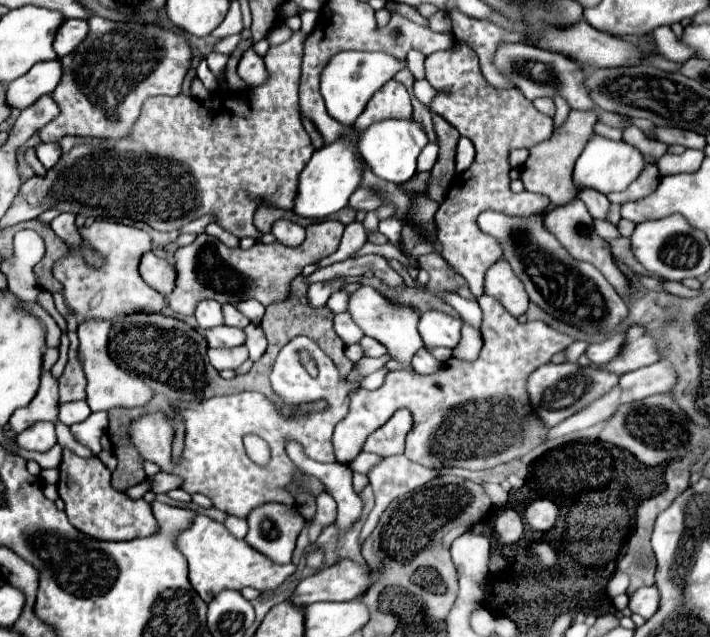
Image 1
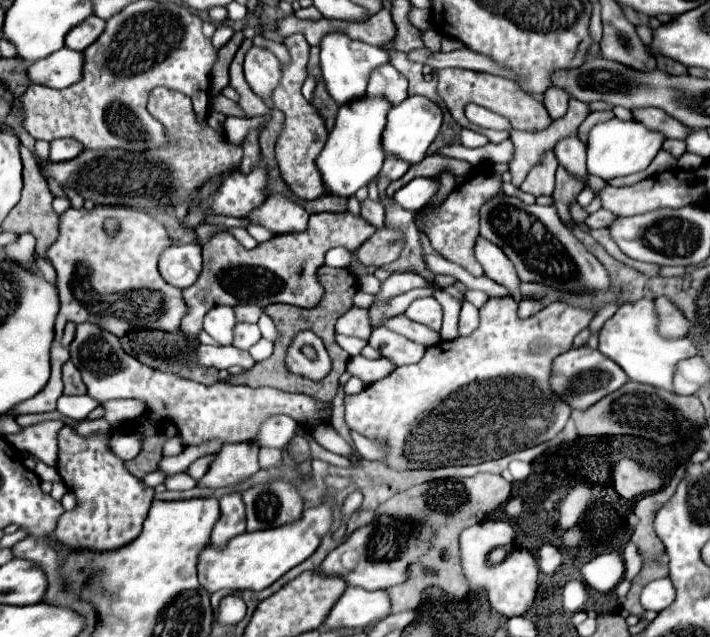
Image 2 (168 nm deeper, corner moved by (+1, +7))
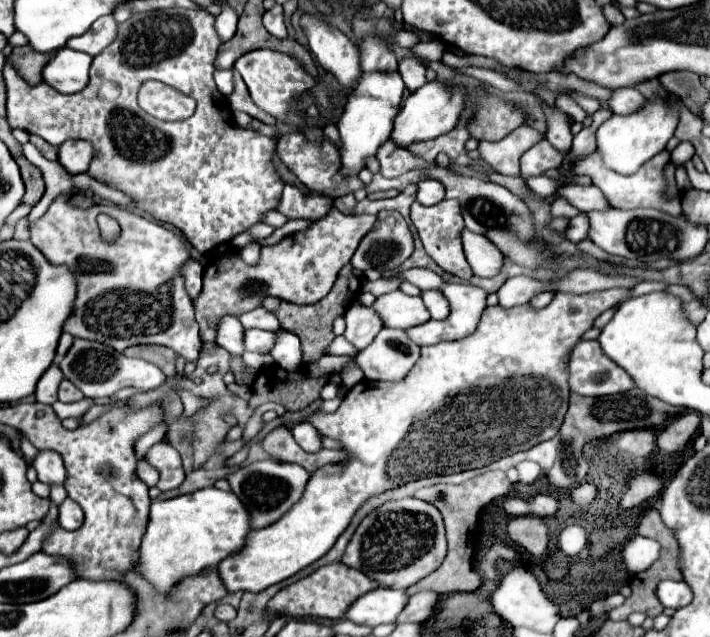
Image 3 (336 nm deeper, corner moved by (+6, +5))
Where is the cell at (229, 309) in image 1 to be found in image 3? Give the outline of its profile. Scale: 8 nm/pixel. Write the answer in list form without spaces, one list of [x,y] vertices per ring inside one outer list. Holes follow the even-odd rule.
[[[262,306],[256,310],[250,310],[248,314],[240,316],[240,322],[244,328],[262,328],[262,330],[280,330],[280,320],[276,316],[270,316],[268,310]]]

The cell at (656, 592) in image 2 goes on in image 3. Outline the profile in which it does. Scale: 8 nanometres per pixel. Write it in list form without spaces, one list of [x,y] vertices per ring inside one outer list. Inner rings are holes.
[[[662,580],[658,584],[658,600],[664,608],[682,608],[690,604],[694,598],[692,588],[686,582],[676,580]]]

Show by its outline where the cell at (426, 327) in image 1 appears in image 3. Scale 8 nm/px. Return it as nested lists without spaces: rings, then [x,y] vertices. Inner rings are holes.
[[[400,290],[392,294],[378,296],[372,304],[374,312],[382,318],[384,328],[402,328],[408,330],[412,326],[424,324],[430,320],[430,312],[424,306],[420,296],[408,296]]]

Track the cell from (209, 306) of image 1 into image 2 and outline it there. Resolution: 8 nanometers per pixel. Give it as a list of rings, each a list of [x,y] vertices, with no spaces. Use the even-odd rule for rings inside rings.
[[[217,306],[205,314],[203,330],[209,336],[213,336],[219,344],[229,346],[233,340],[233,326],[235,324],[237,324],[237,320],[235,320],[233,308],[231,306]]]

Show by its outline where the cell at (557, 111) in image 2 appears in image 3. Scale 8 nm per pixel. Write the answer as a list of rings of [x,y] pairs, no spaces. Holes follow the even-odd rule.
[[[558,96],[556,98],[556,108],[560,108],[564,114],[568,114],[574,122],[582,122],[586,118],[586,112],[570,96]]]

